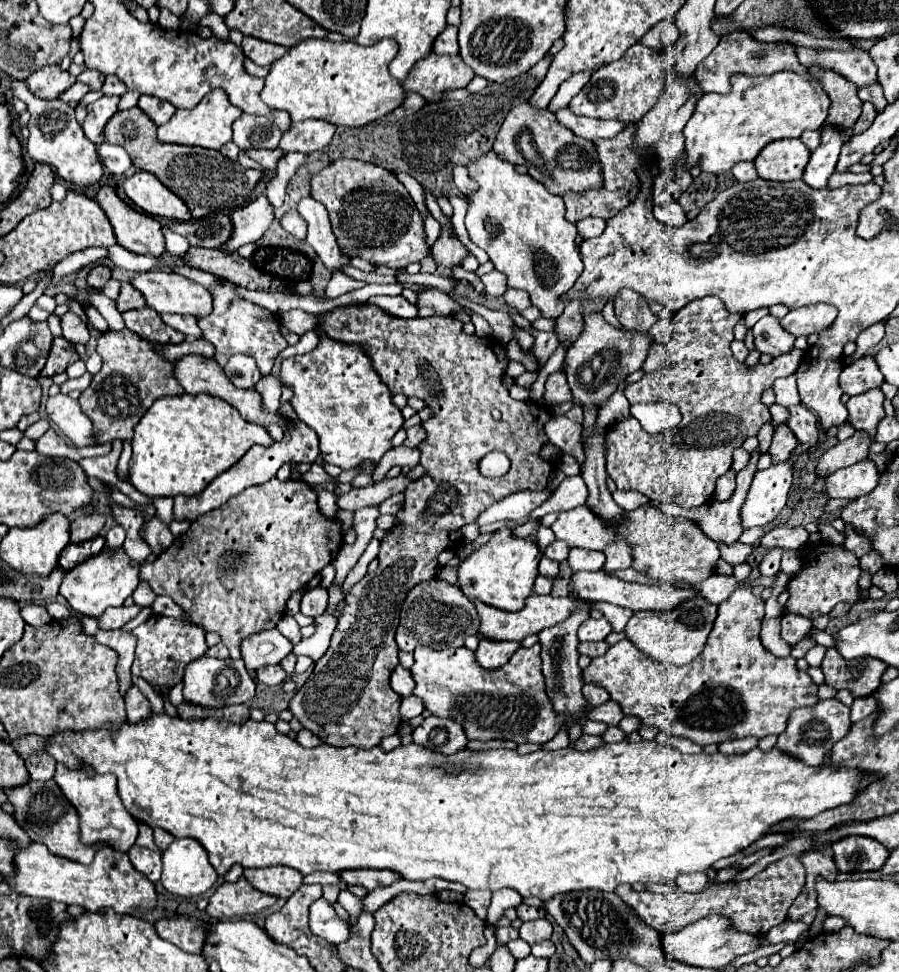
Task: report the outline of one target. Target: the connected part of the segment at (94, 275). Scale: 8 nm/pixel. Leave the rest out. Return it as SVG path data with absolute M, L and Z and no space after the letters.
M100 265L94 267L94 269L90 271L90 275L88 275L88 283L90 283L92 287L96 287L96 289L102 289L108 279L110 279L110 269L108 269L108 267L100 267Z

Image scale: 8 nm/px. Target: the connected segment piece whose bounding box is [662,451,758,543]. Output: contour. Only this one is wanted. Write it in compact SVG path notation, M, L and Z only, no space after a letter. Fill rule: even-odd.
M758 451L752 453L750 463L736 475L736 491L732 493L732 497L724 503L712 501L698 507L698 509L682 509L680 505L662 505L664 513L670 517L684 517L684 519L692 519L694 523L700 525L700 529L710 535L714 541L722 541L722 543L734 543L738 541L740 533L742 533L742 525L740 525L740 505L746 499L746 493L750 489L752 477L756 473L756 461L758 461Z

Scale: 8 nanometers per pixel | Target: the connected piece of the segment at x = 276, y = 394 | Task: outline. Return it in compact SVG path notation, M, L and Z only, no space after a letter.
M272 373L270 375L264 375L258 385L254 385L254 391L260 393L262 397L262 409L270 411L270 413L276 413L280 409L280 395L282 395L282 383L278 377L274 377Z

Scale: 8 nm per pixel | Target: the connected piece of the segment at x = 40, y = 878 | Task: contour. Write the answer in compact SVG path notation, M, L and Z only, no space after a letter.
M32 843L26 849L16 851L16 873L8 877L8 885L30 897L46 897L66 905L80 905L92 913L114 911L118 915L148 913L156 907L154 883L150 883L142 873L138 873L126 853L116 853L112 849L98 849L90 865L82 865L64 857L54 857L46 845Z

